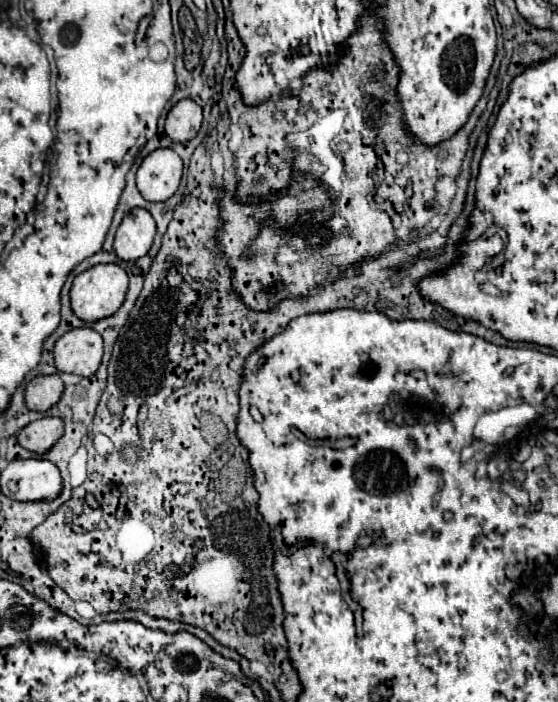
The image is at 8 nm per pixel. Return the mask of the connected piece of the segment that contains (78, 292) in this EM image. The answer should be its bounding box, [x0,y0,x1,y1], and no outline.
[70,264,128,322]

